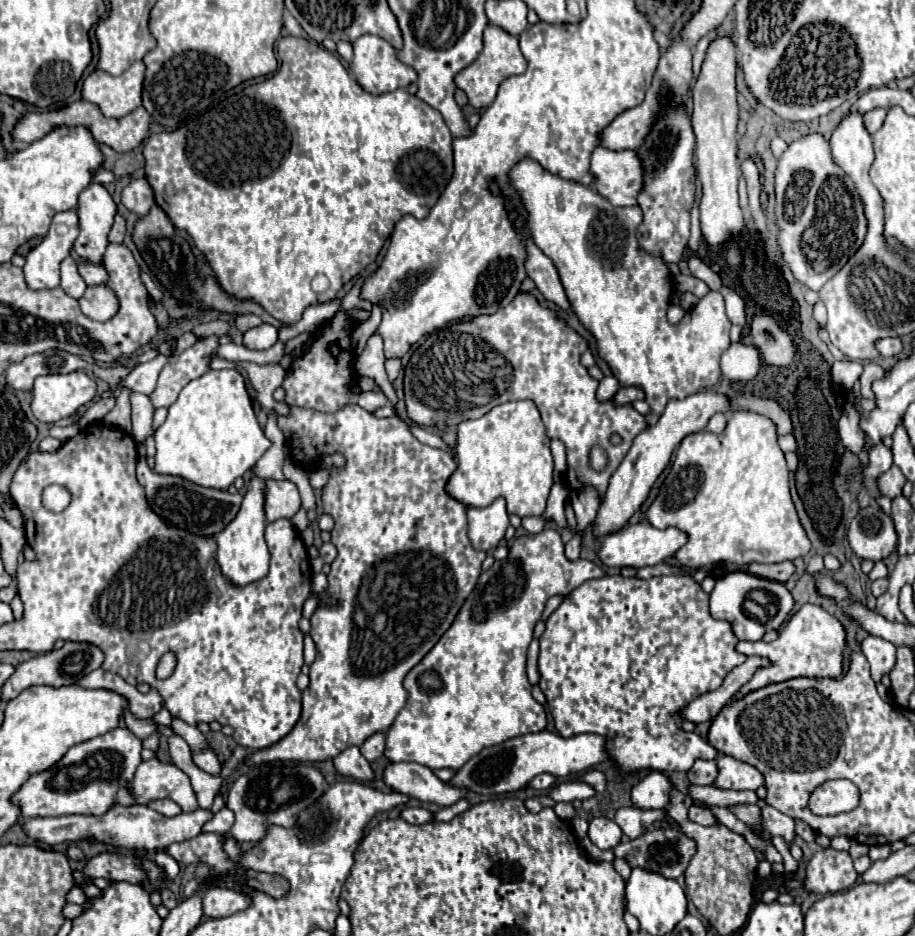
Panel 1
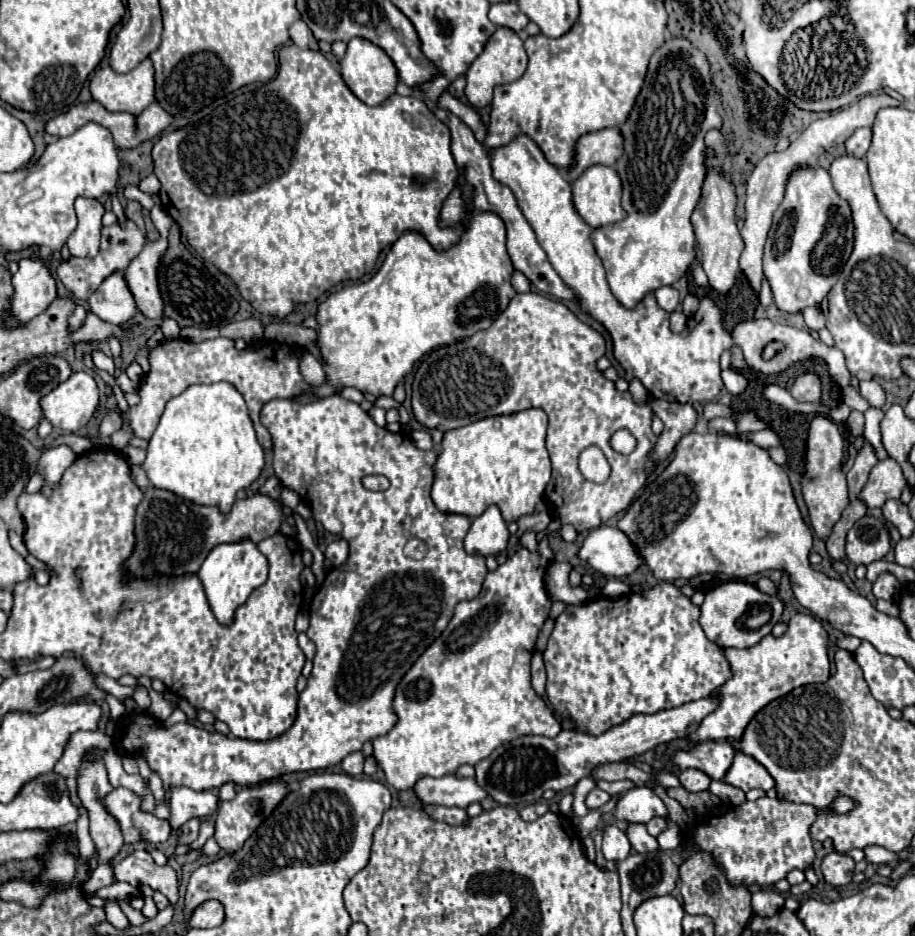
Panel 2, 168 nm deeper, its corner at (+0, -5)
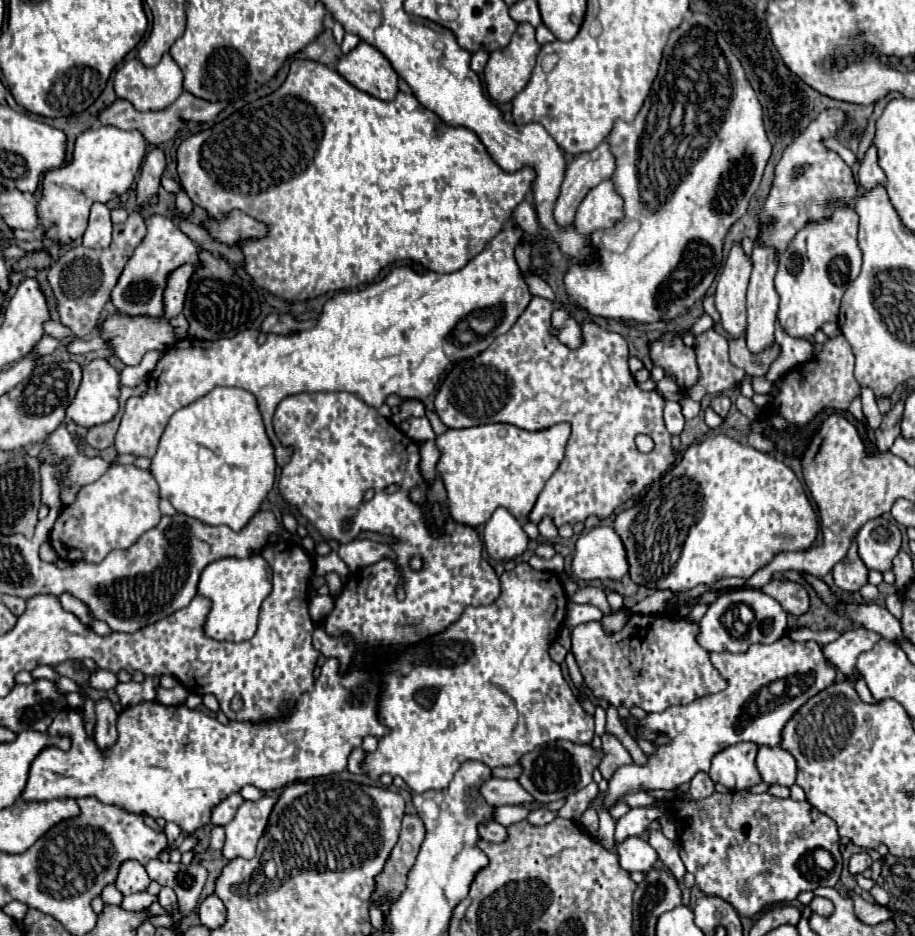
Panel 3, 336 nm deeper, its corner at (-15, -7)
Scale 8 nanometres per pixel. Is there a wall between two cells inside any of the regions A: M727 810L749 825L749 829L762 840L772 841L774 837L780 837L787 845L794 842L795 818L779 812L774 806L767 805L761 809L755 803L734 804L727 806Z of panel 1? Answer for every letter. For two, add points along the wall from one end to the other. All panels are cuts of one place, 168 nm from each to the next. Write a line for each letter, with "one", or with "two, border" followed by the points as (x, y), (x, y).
A: two, border (761, 809), (759, 811), (758, 828), (749, 826)

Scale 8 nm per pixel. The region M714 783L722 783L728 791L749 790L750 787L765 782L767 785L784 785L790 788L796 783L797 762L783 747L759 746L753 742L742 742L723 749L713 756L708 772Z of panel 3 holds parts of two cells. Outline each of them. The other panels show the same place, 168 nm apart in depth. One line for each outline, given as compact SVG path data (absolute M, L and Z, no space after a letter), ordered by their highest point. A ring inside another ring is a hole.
M742 742L723 749L713 756L708 772L710 779L714 783L722 783L728 791L749 790L762 783L756 766L759 748L753 742Z
M760 746L756 766L762 782L767 785L784 785L790 788L796 783L797 762L783 747Z

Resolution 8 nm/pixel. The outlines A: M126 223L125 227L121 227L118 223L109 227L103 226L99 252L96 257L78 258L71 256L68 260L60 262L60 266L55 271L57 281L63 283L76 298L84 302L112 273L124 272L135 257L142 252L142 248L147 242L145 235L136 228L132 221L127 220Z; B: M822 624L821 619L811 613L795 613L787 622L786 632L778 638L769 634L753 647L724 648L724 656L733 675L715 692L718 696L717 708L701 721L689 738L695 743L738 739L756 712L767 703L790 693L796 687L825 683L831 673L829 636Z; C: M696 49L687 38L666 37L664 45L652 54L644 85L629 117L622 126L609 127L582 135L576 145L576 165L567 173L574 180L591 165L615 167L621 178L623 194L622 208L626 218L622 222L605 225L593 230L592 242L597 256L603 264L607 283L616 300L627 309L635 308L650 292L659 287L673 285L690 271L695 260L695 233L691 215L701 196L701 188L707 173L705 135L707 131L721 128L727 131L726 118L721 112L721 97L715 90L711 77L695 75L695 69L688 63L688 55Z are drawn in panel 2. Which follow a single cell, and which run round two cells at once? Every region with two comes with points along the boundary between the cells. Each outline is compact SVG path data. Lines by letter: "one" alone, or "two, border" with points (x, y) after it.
A: one
B: one
C: two, border (620, 128), (623, 144), (615, 166)

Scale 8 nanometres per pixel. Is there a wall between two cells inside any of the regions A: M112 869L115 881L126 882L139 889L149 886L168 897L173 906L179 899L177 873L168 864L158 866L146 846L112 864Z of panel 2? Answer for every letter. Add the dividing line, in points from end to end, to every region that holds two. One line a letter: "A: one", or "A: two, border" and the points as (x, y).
A: one

